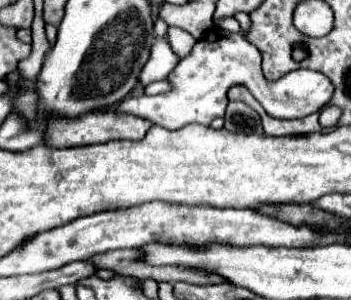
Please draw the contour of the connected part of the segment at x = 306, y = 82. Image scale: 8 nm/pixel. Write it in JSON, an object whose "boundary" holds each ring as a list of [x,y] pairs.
{"boundary":[[[211,29],[203,39],[199,39],[191,55],[181,59],[167,79],[173,85],[169,93],[155,97],[125,97],[115,111],[147,119],[153,125],[161,125],[165,129],[179,129],[189,123],[209,125],[215,117],[223,117],[227,107],[227,89],[233,85],[245,85],[263,105],[263,109],[277,119],[307,117],[327,105],[333,93],[329,79],[323,73],[311,69],[295,69],[287,73],[285,79],[267,81],[261,73],[257,47],[253,47],[245,35],[227,33],[223,29]]]}

